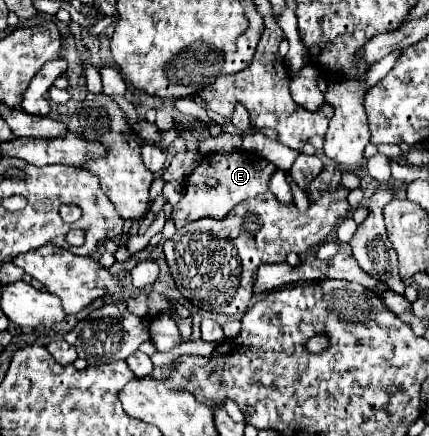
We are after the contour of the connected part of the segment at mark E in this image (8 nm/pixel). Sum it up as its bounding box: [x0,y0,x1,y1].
[172,151,276,229]

